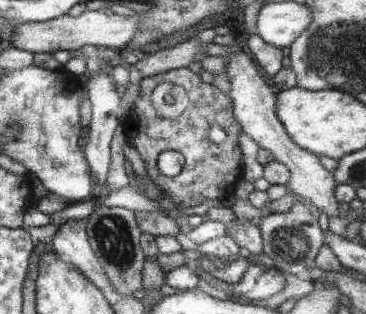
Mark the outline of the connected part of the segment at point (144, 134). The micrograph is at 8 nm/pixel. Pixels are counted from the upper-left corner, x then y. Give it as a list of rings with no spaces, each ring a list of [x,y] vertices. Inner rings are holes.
[[[180,68],[150,77],[142,77],[138,84],[138,95],[127,113],[127,119],[125,119],[125,126],[127,126],[125,130],[129,130],[129,132],[138,132],[138,134],[129,134],[129,144],[131,144],[133,148],[137,148],[136,150],[144,161],[145,170],[150,180],[155,186],[159,186],[161,191],[164,191],[165,195],[170,197],[177,210],[185,210],[189,207],[201,205],[204,201],[213,200],[213,198],[219,199],[225,194],[225,190],[227,190],[227,192],[233,190],[233,184],[235,185],[235,182],[237,182],[239,176],[241,176],[241,172],[239,172],[239,168],[237,168],[237,166],[241,164],[241,150],[237,148],[239,124],[238,121],[235,120],[235,116],[233,116],[234,106],[229,95],[225,96],[225,94],[223,94],[221,90],[217,90],[216,87],[201,82],[201,78],[195,73],[195,90],[193,90],[193,86],[191,86],[191,90],[187,90],[188,105],[185,110],[174,119],[161,118],[155,114],[150,101],[150,94],[153,88],[155,88],[159,82],[172,81],[175,85],[177,85],[177,82],[187,82],[187,80],[189,80],[187,74],[191,74],[191,72],[187,72],[185,68]],[[211,126],[219,126],[221,130],[224,130],[226,137],[223,141],[219,143],[212,143],[209,141],[208,134]],[[164,150],[176,150],[183,155],[183,168],[176,176],[167,177],[161,174],[157,169],[157,156]]]

